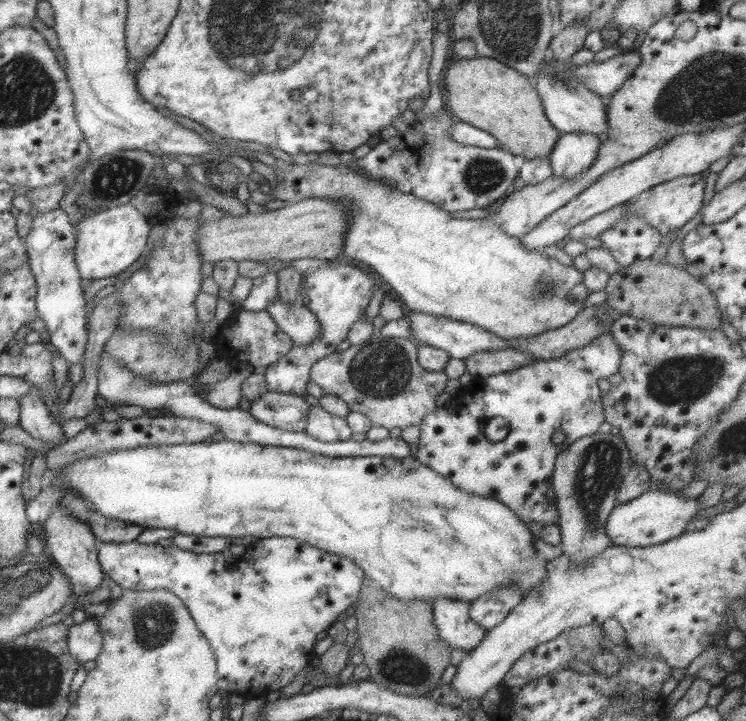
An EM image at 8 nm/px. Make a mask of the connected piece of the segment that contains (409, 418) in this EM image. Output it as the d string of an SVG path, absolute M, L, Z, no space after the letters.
M378 332L373 333L365 342L359 345L349 345L343 351L335 351L311 365L309 376L322 391L331 393L342 401L349 411L359 412L367 416L372 426L391 430L419 425L427 413L436 408L438 395L444 392L448 379L443 371L428 371L417 363L417 344L410 339L401 337L386 337Z

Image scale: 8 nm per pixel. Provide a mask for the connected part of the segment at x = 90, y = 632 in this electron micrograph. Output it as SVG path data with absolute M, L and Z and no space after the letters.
M87 617L68 628L66 641L69 654L76 661L84 663L87 660L95 660L101 650L101 630L97 622Z

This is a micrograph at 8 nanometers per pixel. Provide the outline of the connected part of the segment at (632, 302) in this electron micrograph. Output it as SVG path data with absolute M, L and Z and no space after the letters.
M651 258L633 262L629 266L619 266L613 274L609 274L607 284L603 288L604 302L611 305L620 315L629 315L634 319L646 320L661 326L691 326L713 330L719 328L720 312L717 308L714 294L697 277L687 273L684 268L675 267L666 262Z

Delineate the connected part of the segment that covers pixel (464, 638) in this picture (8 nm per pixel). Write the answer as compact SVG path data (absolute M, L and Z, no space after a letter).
M435 598L430 604L439 638L451 649L457 648L466 654L481 642L485 629L469 618L469 602L453 598Z

